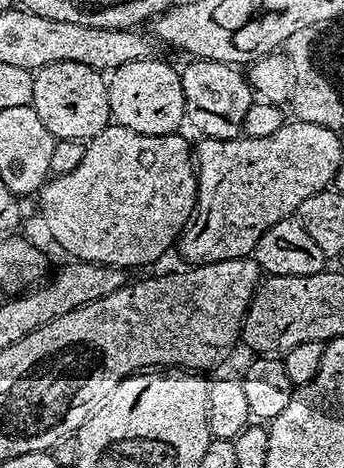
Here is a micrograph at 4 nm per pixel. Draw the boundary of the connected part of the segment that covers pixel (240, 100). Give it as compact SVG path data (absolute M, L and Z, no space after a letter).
M191 59L189 65L181 69L183 80L183 100L185 119L207 138L232 139L239 137L243 131L245 113L249 111L254 100L254 88L246 74L242 74L235 65L220 61L206 61L204 59Z

